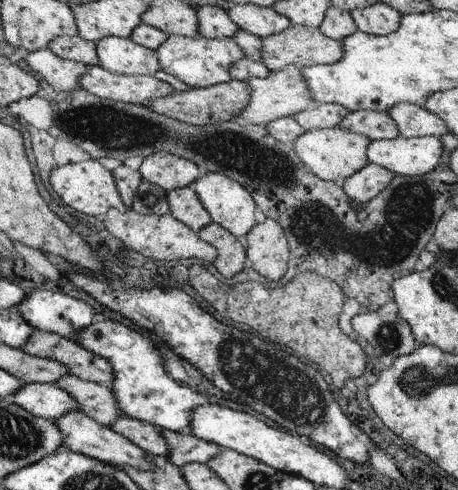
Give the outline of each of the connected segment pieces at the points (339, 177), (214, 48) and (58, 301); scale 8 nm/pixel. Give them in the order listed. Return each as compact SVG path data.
M339 127L305 131L294 140L293 148L300 162L318 178L324 181L342 182L369 164L366 148L371 140L357 133Z
M168 35L166 42L162 42L155 52L158 56L160 70L178 78L191 89L208 88L219 83L229 82L231 80L230 66L234 62L238 62L240 58L245 58L242 48L238 44L234 44L232 37L210 39L204 38L204 36L191 38Z
M48 290L32 292L12 310L20 312L20 316L32 328L52 332L66 339L74 339L80 330L88 328L100 317L90 304Z

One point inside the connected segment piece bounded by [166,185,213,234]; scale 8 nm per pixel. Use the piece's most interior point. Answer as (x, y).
(184, 205)

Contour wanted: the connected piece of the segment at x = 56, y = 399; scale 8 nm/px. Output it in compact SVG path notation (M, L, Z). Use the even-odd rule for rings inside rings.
M55 383L25 384L10 401L34 416L54 422L72 410L81 410L78 402Z

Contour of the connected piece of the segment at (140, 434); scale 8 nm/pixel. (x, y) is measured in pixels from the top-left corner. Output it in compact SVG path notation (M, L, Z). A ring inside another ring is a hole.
M122 415L109 428L112 428L114 432L118 432L118 434L122 434L124 438L128 438L130 442L140 446L148 454L164 457L170 454L168 444L164 440L164 436L160 434L161 429L148 424L148 422L141 422Z

